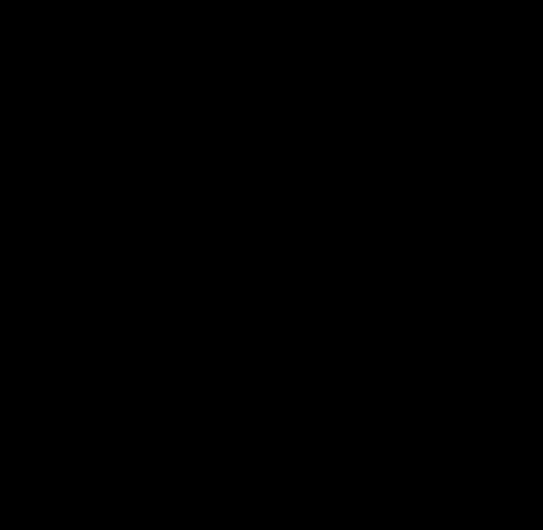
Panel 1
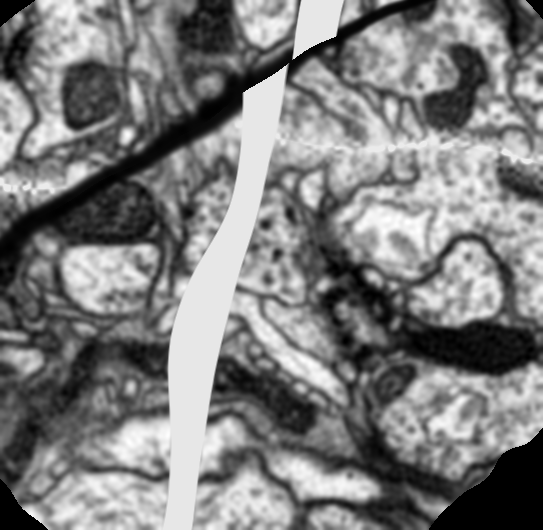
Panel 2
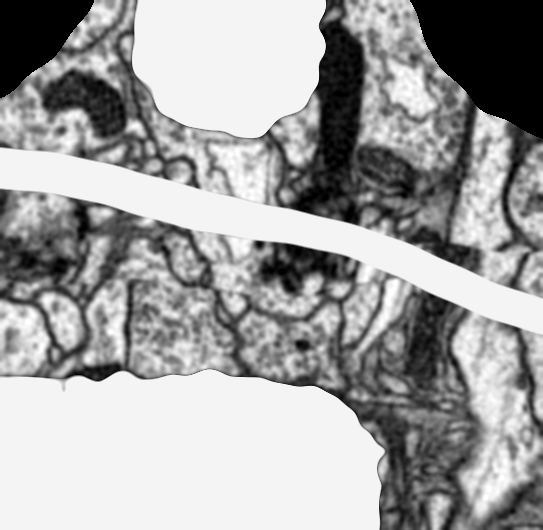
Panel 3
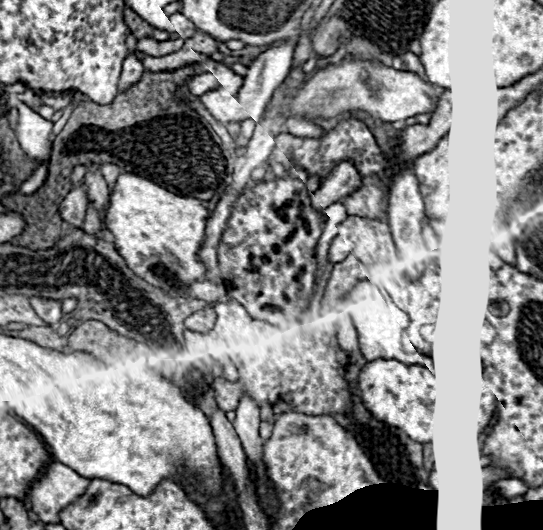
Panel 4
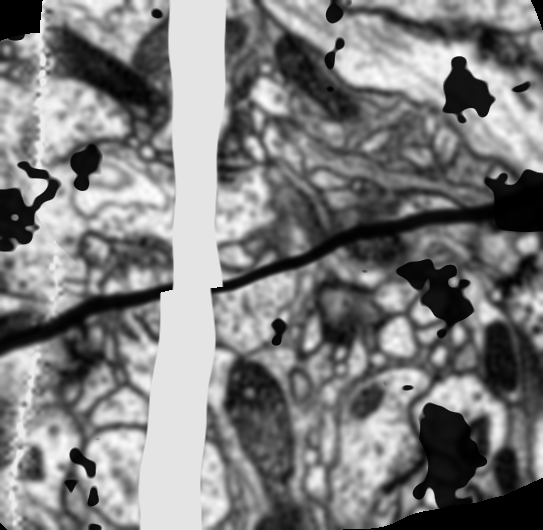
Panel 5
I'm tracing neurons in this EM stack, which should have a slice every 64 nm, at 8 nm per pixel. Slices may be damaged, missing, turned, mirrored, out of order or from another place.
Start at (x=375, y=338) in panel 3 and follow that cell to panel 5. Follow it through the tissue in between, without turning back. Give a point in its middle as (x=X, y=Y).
(x=272, y=98)

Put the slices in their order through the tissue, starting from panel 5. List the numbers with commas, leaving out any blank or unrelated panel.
5, 3, 2, 4

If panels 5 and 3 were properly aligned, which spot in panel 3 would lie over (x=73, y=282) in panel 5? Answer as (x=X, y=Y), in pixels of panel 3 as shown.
(x=154, y=143)

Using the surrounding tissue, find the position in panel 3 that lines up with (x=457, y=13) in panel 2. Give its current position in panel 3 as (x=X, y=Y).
(x=9, y=115)

